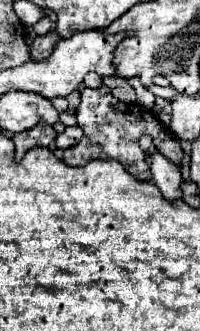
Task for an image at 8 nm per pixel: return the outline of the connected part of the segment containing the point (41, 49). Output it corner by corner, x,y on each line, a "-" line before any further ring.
49,33
49,35
43,35
43,37
35,37
35,41
31,45
31,59
33,61
47,59
57,41
59,41
59,37
55,33

